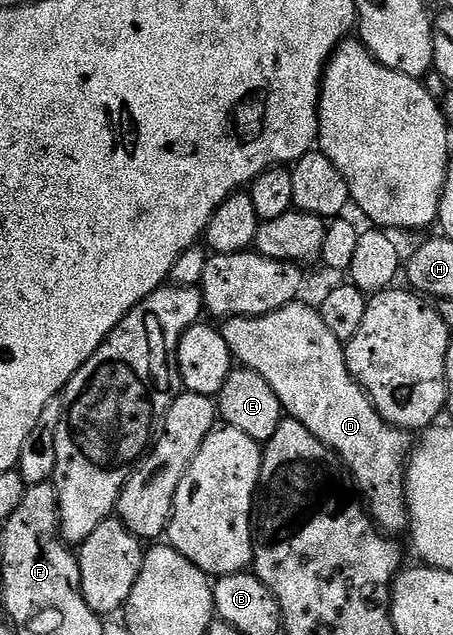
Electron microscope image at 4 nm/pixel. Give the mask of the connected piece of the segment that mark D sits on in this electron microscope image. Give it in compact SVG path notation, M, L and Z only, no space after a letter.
M294 303L287 307L279 307L279 311L271 311L267 315L259 315L258 317L228 318L228 320L220 326L223 339L227 339L227 347L231 351L234 362L236 362L238 366L255 371L259 375L263 375L263 379L267 379L267 387L271 387L271 391L275 391L275 395L279 399L282 410L284 410L288 416L294 417L299 423L303 423L303 427L307 427L307 431L311 431L311 435L315 435L315 439L322 441L326 447L332 449L333 452L340 457L342 466L344 466L350 478L355 482L356 488L363 494L374 525L386 535L397 535L393 533L404 534L409 528L409 511L405 507L403 470L409 460L409 454L414 448L414 438L409 438L412 436L410 436L406 430L396 429L396 427L388 425L388 423L381 418L379 411L371 403L371 399L365 394L364 389L362 389L360 383L353 378L351 371L347 367L347 363L345 362L345 345L339 339L335 339L335 335L331 335L327 323L323 323L320 312L318 312L314 306L312 309L309 305L301 304L302 303Z

